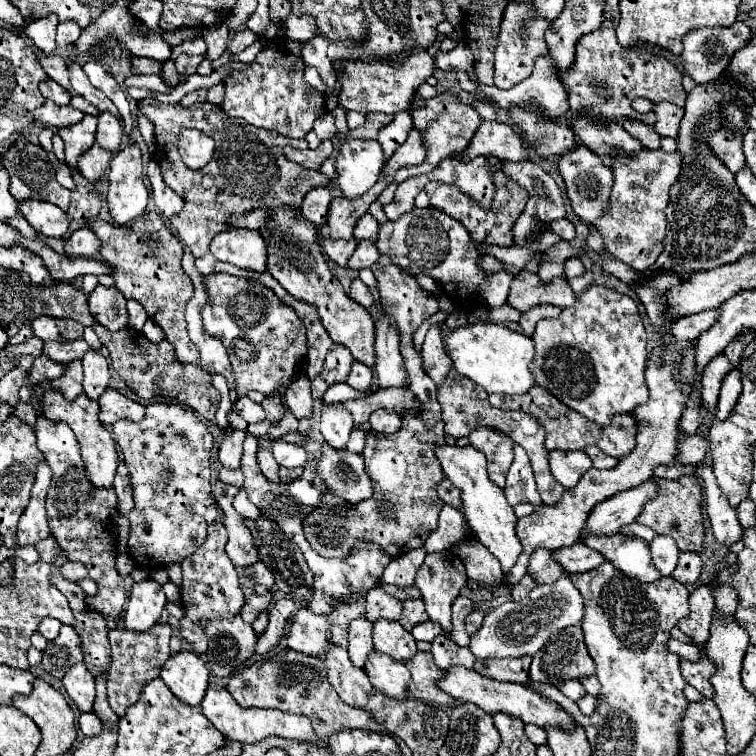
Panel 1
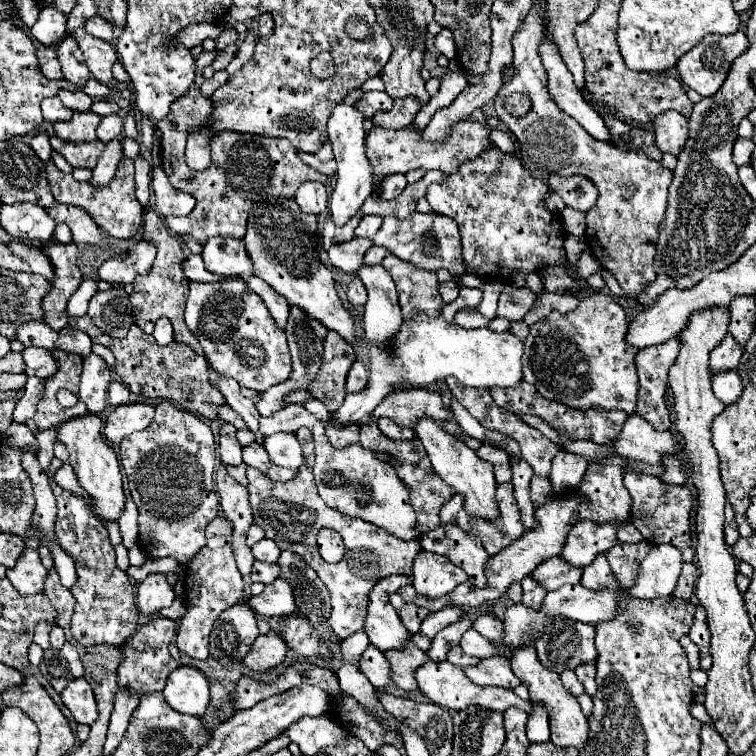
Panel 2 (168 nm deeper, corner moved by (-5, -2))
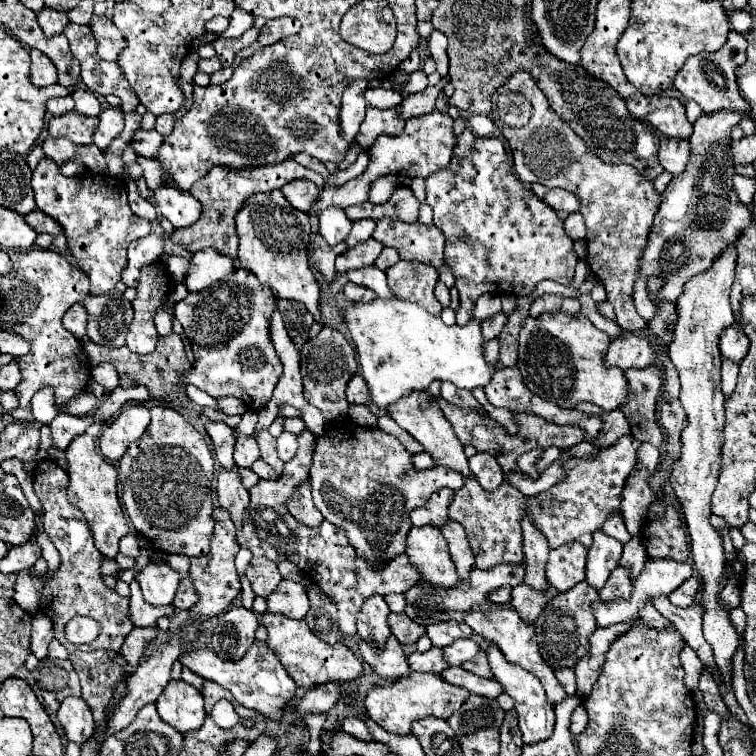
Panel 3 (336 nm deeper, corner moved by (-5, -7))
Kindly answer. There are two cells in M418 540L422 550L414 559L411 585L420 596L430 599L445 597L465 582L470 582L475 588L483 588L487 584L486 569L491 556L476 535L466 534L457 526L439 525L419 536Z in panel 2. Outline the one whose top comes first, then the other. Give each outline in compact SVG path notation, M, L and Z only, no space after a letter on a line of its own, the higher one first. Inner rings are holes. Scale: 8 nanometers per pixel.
M439 525L419 536L418 540L423 551L444 556L462 568L475 588L483 588L487 584L486 569L491 556L476 535L466 534L457 526Z
M423 550L414 559L411 577L417 593L430 599L448 596L460 584L469 582L465 571L450 559Z

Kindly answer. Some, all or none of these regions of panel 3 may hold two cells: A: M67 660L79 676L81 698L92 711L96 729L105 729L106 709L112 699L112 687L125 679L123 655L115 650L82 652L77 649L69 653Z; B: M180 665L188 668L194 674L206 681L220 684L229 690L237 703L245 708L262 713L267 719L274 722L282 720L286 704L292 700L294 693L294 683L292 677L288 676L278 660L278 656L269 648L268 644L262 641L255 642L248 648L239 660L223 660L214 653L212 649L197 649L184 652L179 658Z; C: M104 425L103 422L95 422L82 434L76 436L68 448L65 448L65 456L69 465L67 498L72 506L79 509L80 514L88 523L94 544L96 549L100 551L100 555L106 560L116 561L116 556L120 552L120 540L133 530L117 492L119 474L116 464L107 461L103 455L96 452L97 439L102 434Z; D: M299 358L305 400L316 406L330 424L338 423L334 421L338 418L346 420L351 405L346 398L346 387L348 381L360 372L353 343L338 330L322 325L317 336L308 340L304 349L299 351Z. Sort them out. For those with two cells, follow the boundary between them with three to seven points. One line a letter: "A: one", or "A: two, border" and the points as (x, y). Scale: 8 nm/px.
A: one
B: one
C: one
D: one

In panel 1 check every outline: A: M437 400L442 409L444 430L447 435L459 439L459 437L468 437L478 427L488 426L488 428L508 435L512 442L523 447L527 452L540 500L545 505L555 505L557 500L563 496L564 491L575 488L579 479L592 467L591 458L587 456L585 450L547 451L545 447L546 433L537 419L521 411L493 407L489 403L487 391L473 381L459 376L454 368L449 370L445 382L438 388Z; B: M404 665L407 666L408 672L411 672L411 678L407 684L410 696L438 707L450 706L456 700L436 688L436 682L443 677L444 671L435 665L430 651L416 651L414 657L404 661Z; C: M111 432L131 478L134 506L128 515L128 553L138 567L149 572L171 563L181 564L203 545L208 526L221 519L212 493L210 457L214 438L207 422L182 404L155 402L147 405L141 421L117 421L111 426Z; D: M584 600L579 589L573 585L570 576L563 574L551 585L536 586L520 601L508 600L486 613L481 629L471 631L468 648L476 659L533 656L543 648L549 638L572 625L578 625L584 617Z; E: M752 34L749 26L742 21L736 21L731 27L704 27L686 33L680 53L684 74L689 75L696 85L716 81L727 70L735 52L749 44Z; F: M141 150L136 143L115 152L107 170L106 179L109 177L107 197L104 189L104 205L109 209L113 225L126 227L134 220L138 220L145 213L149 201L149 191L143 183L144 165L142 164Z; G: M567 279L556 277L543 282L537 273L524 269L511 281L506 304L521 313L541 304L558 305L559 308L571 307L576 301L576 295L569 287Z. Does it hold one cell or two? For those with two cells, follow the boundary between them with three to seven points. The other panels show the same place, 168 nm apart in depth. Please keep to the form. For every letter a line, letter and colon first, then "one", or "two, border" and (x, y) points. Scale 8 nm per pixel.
A: two, border (550, 451), (549, 469), (551, 475), (566, 489)
B: one
C: one
D: one
E: one
F: one
G: one

